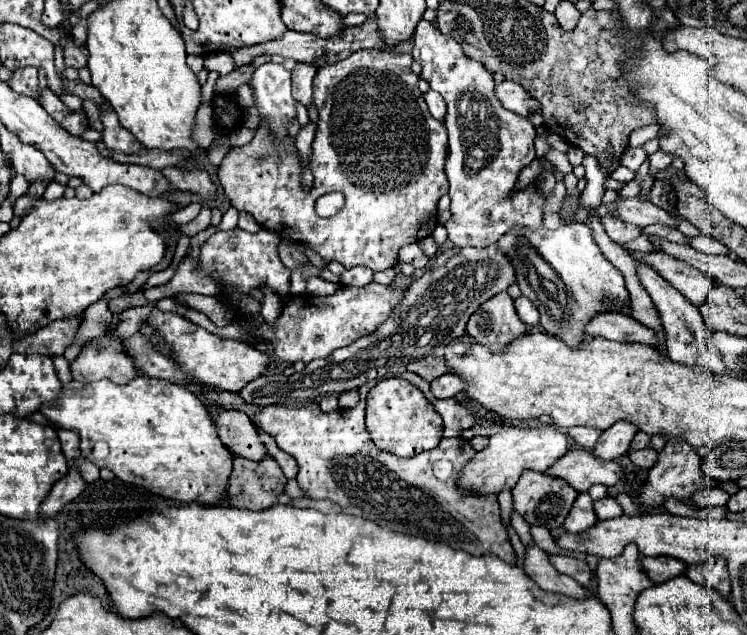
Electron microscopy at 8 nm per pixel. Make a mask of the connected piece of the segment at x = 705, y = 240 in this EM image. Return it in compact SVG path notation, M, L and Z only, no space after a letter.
M700 234L700 236L694 236L694 238L688 238L690 240L690 246L692 248L696 248L696 250L700 250L700 252L706 252L706 254L728 254L728 248L724 246L724 244L720 244L718 240L714 240L714 238L708 238L708 236L704 236L704 234Z

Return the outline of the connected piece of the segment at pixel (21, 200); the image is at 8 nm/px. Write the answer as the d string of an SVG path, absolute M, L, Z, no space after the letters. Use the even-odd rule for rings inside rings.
M27 194L19 197L13 205L14 214L18 217L22 217L31 210L32 202L33 200L28 197Z

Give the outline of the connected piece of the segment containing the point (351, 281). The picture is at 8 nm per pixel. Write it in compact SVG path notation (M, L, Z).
M354 266L340 274L340 284L344 286L366 286L372 282L372 270L366 266Z

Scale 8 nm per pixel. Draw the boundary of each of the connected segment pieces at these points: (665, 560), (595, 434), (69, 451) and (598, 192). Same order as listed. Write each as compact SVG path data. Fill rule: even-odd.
M642 556L640 564L642 564L642 570L646 572L646 576L654 584L666 582L668 578L674 578L674 576L686 572L686 566L680 560L670 558L670 556Z
M576 426L576 428L568 428L568 434L574 438L576 444L580 444L582 448L592 450L594 444L598 442L602 430L598 430L598 428L586 428L586 426Z
M58 430L58 438L62 442L62 452L68 460L80 456L80 446L78 446L78 434L70 432L70 430Z
M586 156L582 166L586 168L586 188L580 194L580 200L582 200L582 204L586 204L590 208L596 208L602 202L602 196L606 192L604 182L608 180L608 174L598 164L598 160L594 160L594 156Z

